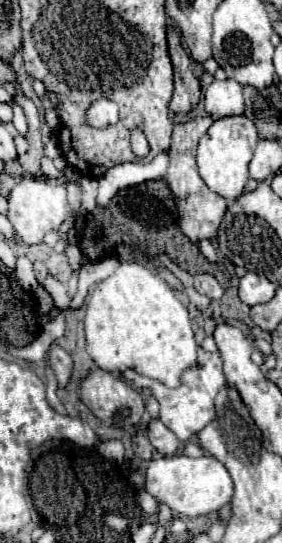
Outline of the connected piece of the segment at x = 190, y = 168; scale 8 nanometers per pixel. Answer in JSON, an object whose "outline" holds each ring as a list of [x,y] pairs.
{"outline":[[[199,116],[195,120],[175,126],[173,144],[169,150],[171,162],[169,162],[169,172],[165,176],[165,182],[169,184],[169,188],[175,196],[175,202],[177,202],[179,228],[193,244],[199,244],[201,240],[213,240],[217,236],[221,218],[225,216],[225,210],[227,210],[227,200],[207,188],[207,184],[203,182],[203,178],[197,172],[197,162],[195,162],[199,138],[209,130],[211,124],[213,124],[213,120],[209,116]]]}

